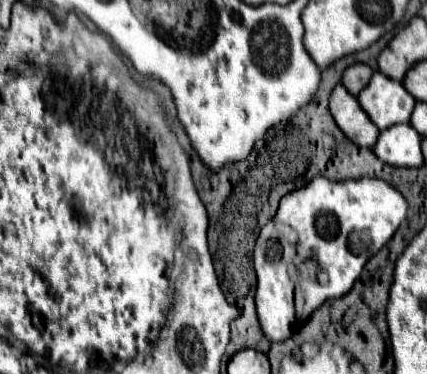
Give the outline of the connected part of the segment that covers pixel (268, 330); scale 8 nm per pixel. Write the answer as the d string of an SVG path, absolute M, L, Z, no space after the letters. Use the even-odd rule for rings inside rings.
M316 177L300 191L292 191L284 197L274 219L262 227L254 249L254 267L258 275L256 309L264 335L272 343L286 341L324 301L346 295L352 283L360 277L364 263L376 255L388 239L392 239L396 227L400 227L406 217L406 211L408 205L404 203L400 191L382 179L328 181L324 177ZM286 231L294 233L294 239L288 237ZM298 251L304 251L304 257L310 255L308 261L316 263L316 267L308 267L300 279L300 289L304 295L300 315L296 315L294 281L288 275L288 267L296 263Z

